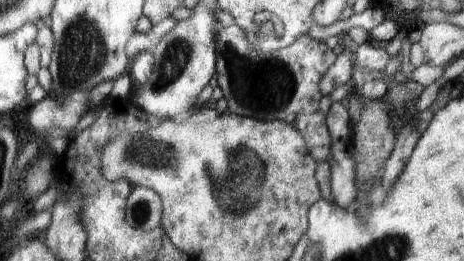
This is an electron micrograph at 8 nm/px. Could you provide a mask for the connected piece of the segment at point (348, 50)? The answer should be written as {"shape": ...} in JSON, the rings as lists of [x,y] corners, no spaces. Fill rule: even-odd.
{"shape":[[[347,37],[341,40],[343,51],[338,55],[338,60],[328,68],[319,82],[319,87],[322,94],[330,95],[339,86],[344,86],[351,80],[351,74],[354,64],[352,63],[355,45]]]}

